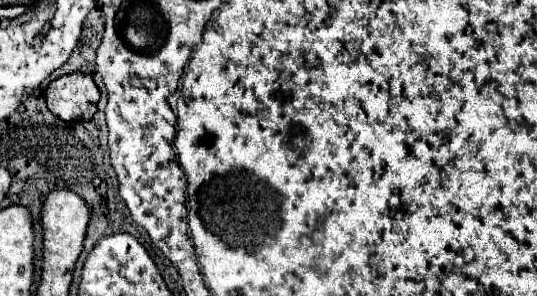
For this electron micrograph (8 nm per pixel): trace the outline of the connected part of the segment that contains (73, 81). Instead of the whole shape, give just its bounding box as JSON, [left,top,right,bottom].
[46,73,100,121]

